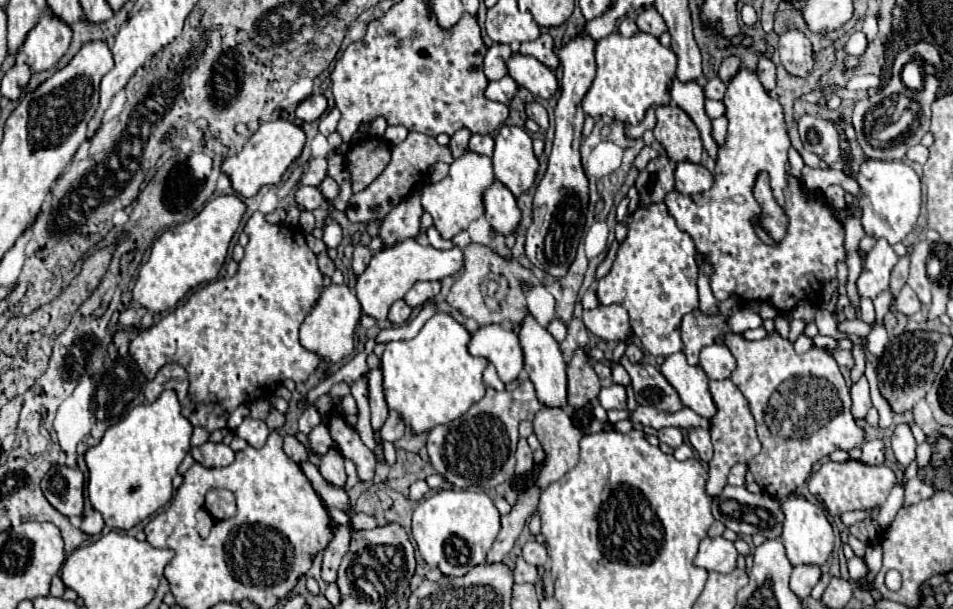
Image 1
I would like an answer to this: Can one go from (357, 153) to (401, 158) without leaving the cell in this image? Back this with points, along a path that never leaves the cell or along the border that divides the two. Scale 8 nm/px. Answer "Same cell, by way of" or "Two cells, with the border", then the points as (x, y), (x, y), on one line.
Two cells, with the border (353, 193), (357, 194), (365, 190), (382, 174), (384, 168), (390, 163), (391, 147)

